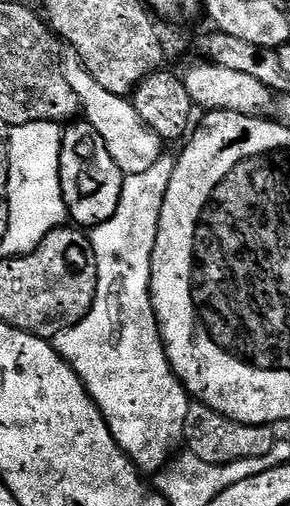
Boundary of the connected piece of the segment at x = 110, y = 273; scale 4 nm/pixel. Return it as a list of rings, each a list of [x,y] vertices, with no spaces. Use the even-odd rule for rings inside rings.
[[[164,152],[157,162],[146,168],[146,172],[125,177],[122,196],[114,216],[90,230],[92,251],[98,268],[94,304],[77,326],[66,328],[51,339],[52,346],[82,380],[86,392],[102,412],[114,440],[128,461],[133,462],[136,469],[145,476],[155,475],[177,453],[184,440],[186,412],[190,405],[188,391],[176,378],[168,362],[164,342],[160,338],[160,326],[152,307],[152,253],[158,236],[162,204],[166,200],[166,188],[170,188],[175,167],[176,158]]]

